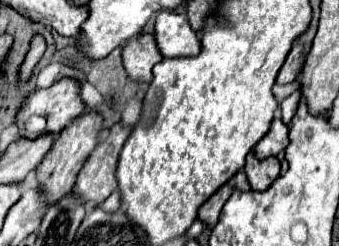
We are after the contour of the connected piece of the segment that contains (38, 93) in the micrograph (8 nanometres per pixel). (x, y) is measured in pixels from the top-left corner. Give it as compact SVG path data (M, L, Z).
M63 78L45 90L35 90L27 96L25 104L17 110L17 122L27 120L31 114L47 118L43 134L59 134L71 120L81 116L85 104L79 98L79 84Z

